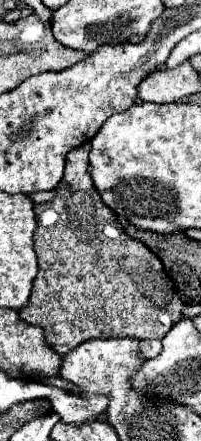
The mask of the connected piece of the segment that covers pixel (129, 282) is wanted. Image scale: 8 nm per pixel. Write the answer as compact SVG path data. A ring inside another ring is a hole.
M90 143L72 149L66 157L64 177L56 187L56 199L34 207L38 219L34 233L38 275L34 277L28 305L18 311L20 319L28 325L38 325L44 329L44 341L60 355L66 355L80 343L96 337L126 335L136 339L162 339L182 317L182 301L160 259L144 243L130 239L116 215L102 203L88 171L88 153ZM46 213L52 213L54 221L44 221Z

